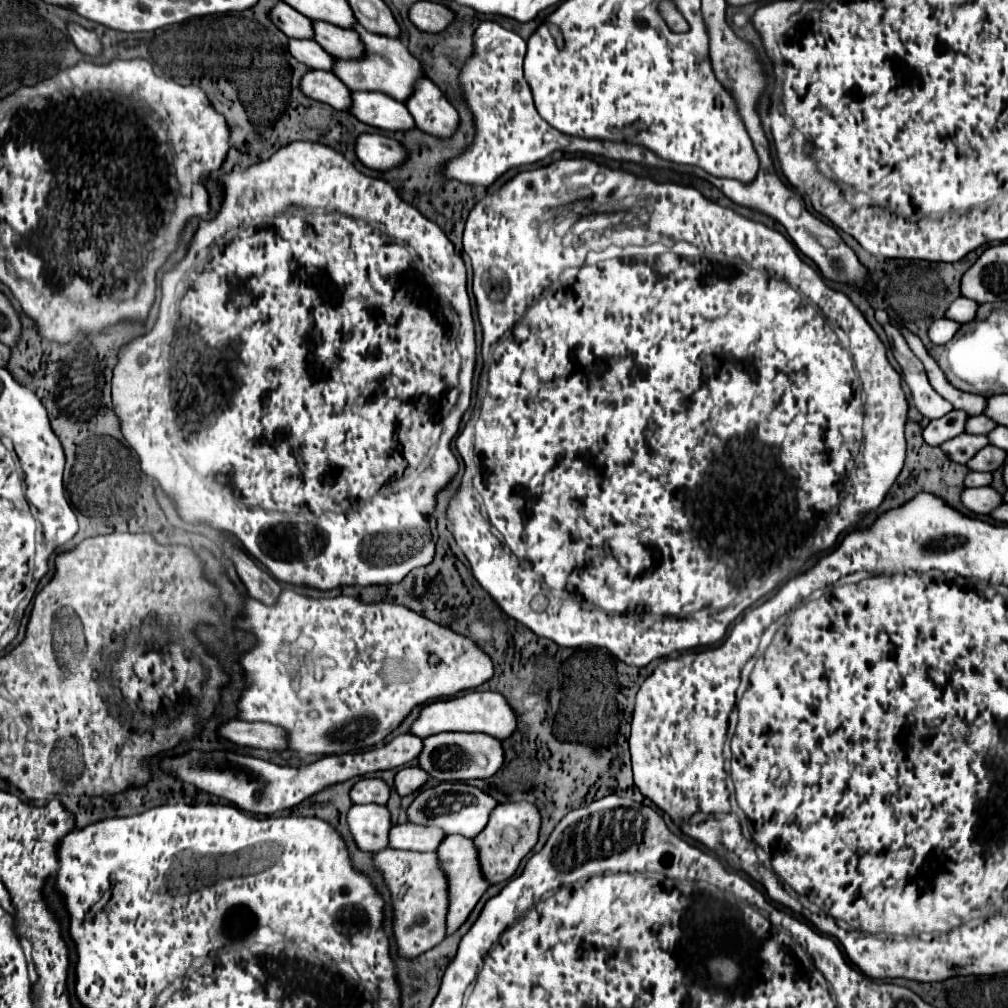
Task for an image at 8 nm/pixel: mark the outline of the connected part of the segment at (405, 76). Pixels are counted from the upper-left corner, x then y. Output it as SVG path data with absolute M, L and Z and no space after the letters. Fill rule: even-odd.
M361 24L355 26L355 32L361 36L365 44L365 56L359 60L337 60L333 74L351 90L385 92L387 96L393 96L395 100L405 102L413 94L413 84L425 76L421 64L417 64L417 58L411 56L409 50L399 40L371 34Z

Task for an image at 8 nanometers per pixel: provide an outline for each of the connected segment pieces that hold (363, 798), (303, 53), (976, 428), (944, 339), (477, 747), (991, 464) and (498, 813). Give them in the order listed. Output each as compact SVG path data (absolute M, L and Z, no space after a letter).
M363 778L351 788L355 804L387 804L391 788L381 778Z
M289 40L289 52L299 62L307 64L313 70L327 70L333 68L333 56L329 56L315 40Z
M985 414L981 416L971 416L967 420L967 432L969 434L989 434L995 428L993 420L989 420Z
M947 318L935 320L933 326L929 328L929 338L933 344L947 344L955 336L957 328L961 328L961 324L953 322L953 320L947 320Z
M441 732L423 740L425 748L419 754L419 766L429 772L435 780L461 782L471 778L489 778L503 764L501 742L489 734L465 734L465 732Z
M985 446L981 452L977 452L969 462L967 466L971 470L977 470L977 472L995 472L1003 466L1007 458L1007 452L997 448L997 446Z
M499 804L485 830L475 838L477 850L479 850L479 862L483 868L485 878L491 884L503 882L513 876L513 872L519 868L519 862L523 856L531 852L531 848L537 844L539 838L539 828L541 828L541 814L535 804Z

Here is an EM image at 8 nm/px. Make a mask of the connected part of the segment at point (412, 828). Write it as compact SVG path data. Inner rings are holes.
M397 824L389 832L389 846L399 850L415 850L415 852L433 852L437 850L437 844L447 834L441 832L441 828L433 826L417 826L417 824Z

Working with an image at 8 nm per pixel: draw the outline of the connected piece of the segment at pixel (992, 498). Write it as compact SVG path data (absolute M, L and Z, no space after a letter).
M991 486L967 488L961 494L961 500L963 500L965 508L975 512L975 514L991 514L993 508L1003 504L1003 496L995 488L991 488Z

